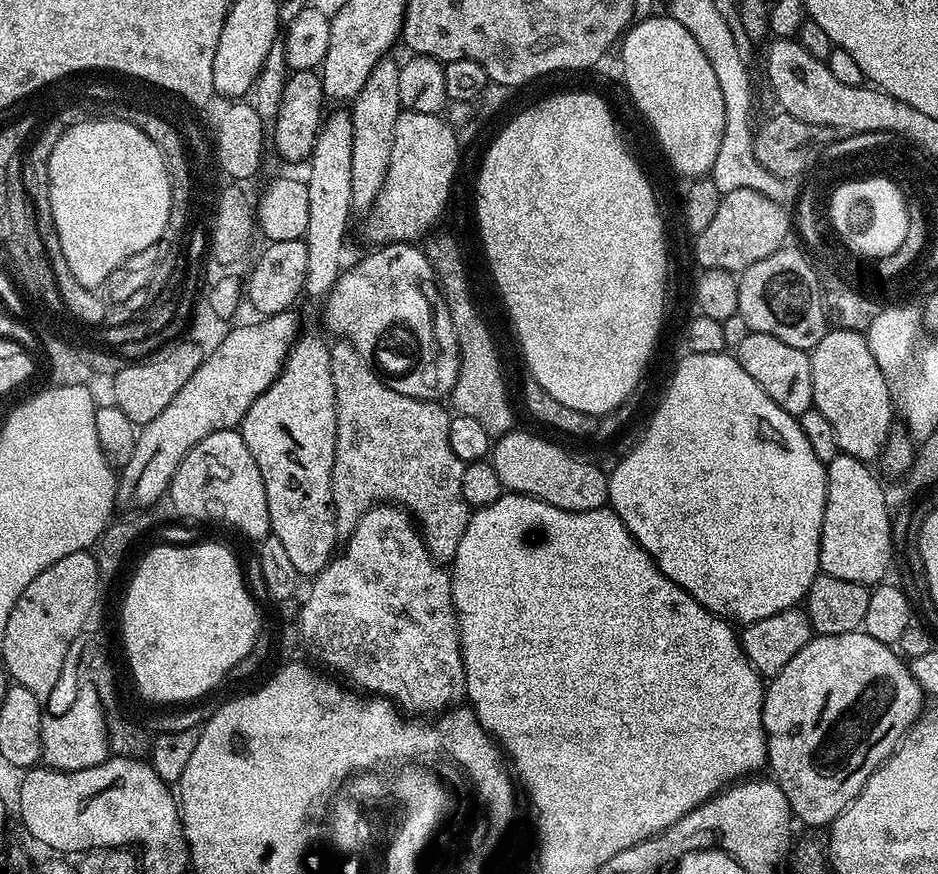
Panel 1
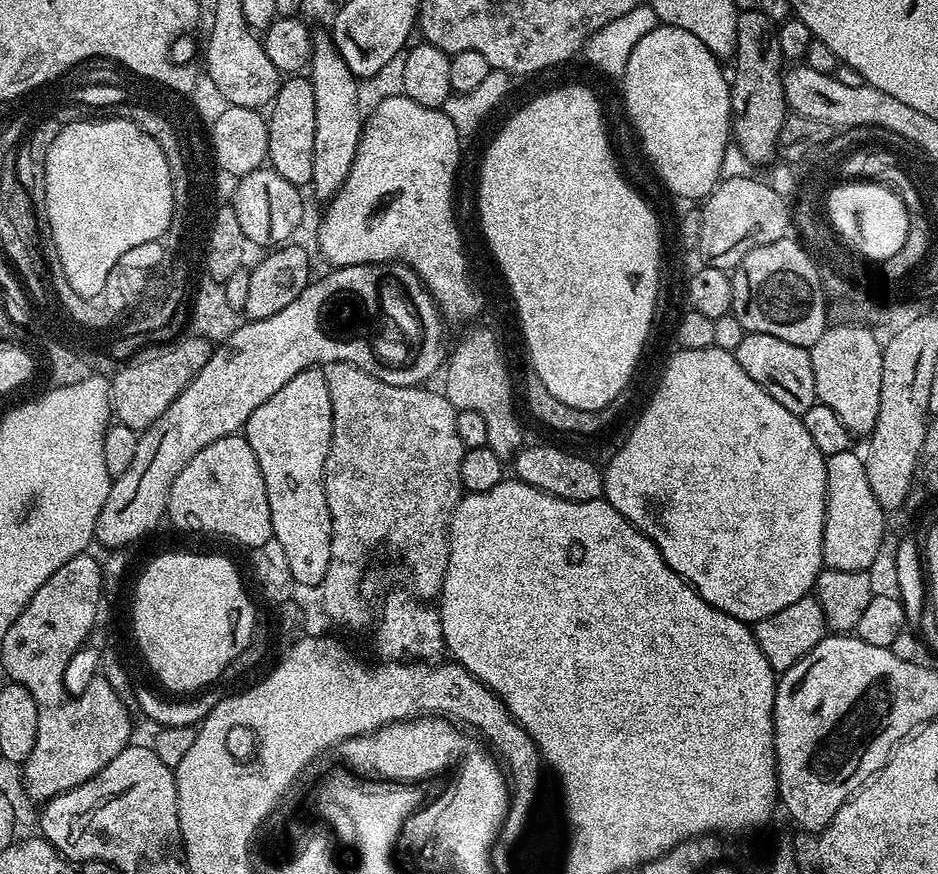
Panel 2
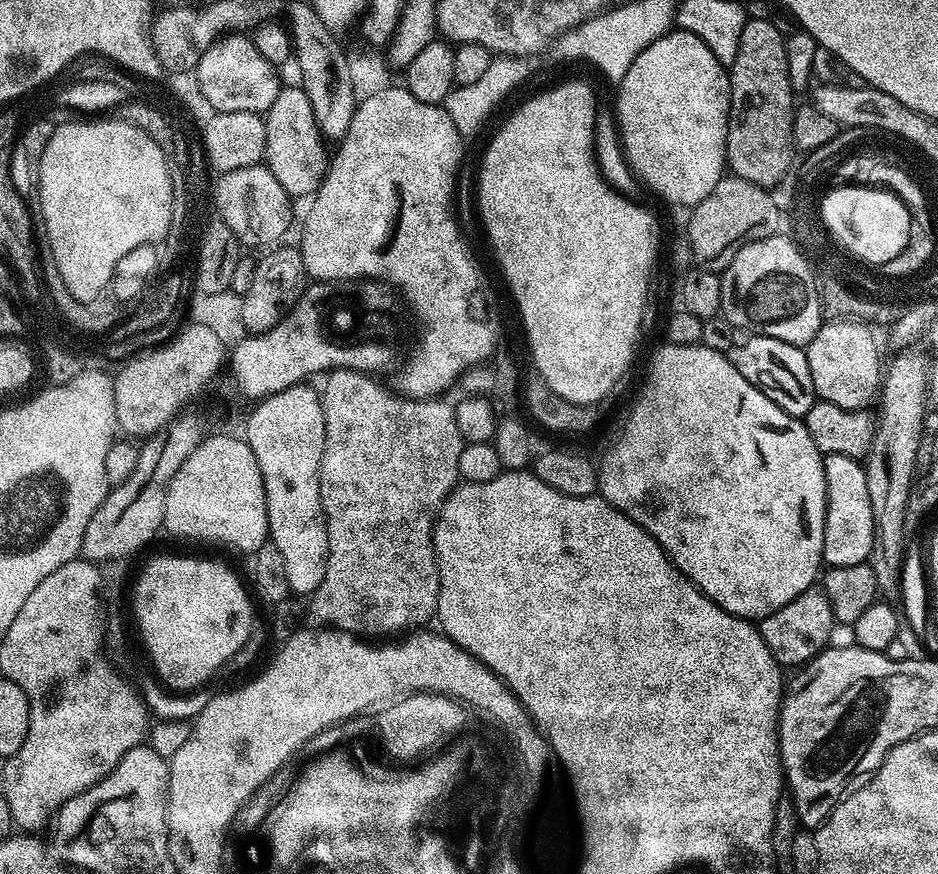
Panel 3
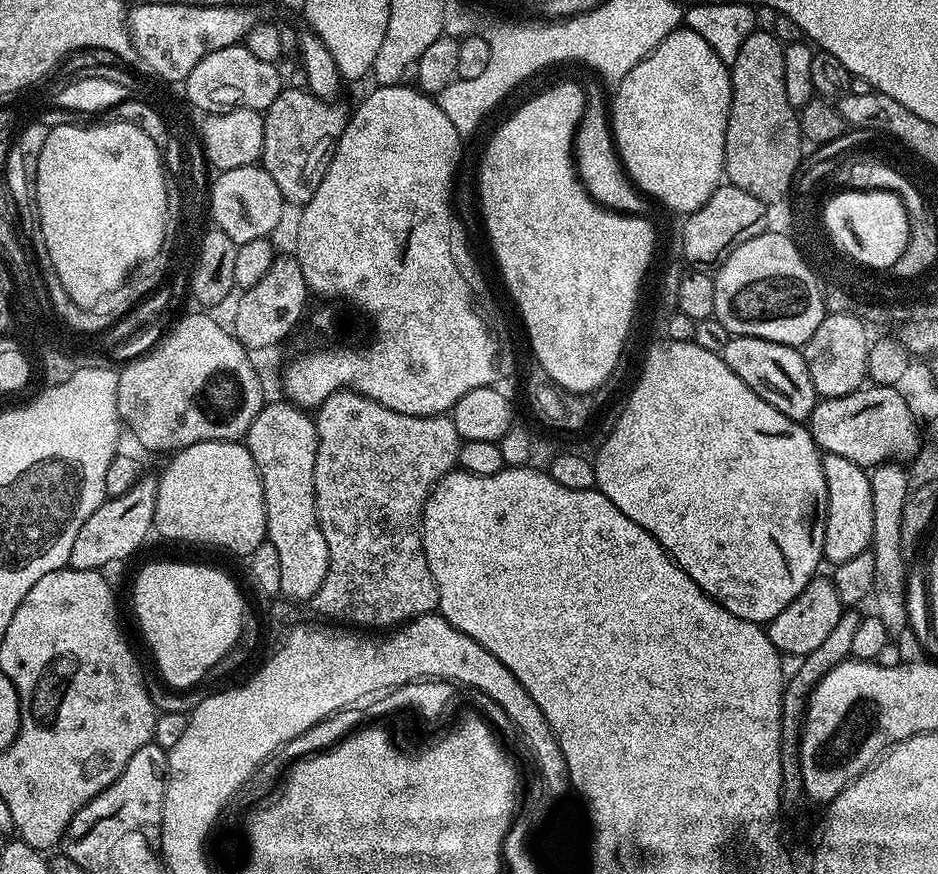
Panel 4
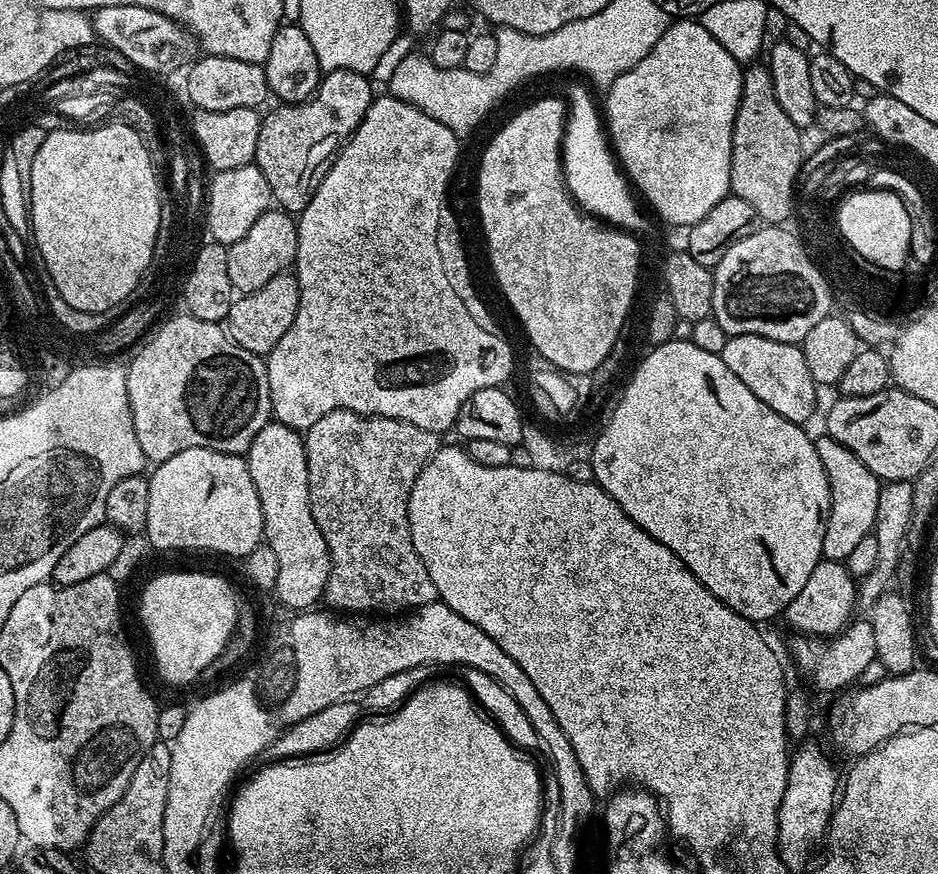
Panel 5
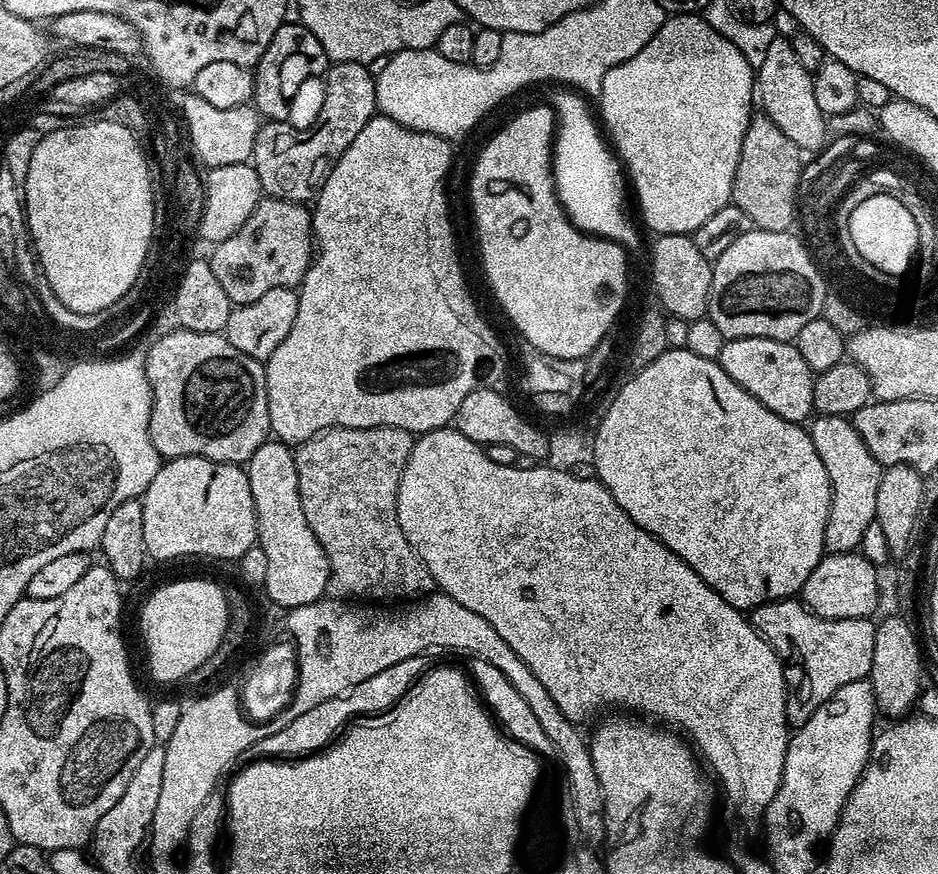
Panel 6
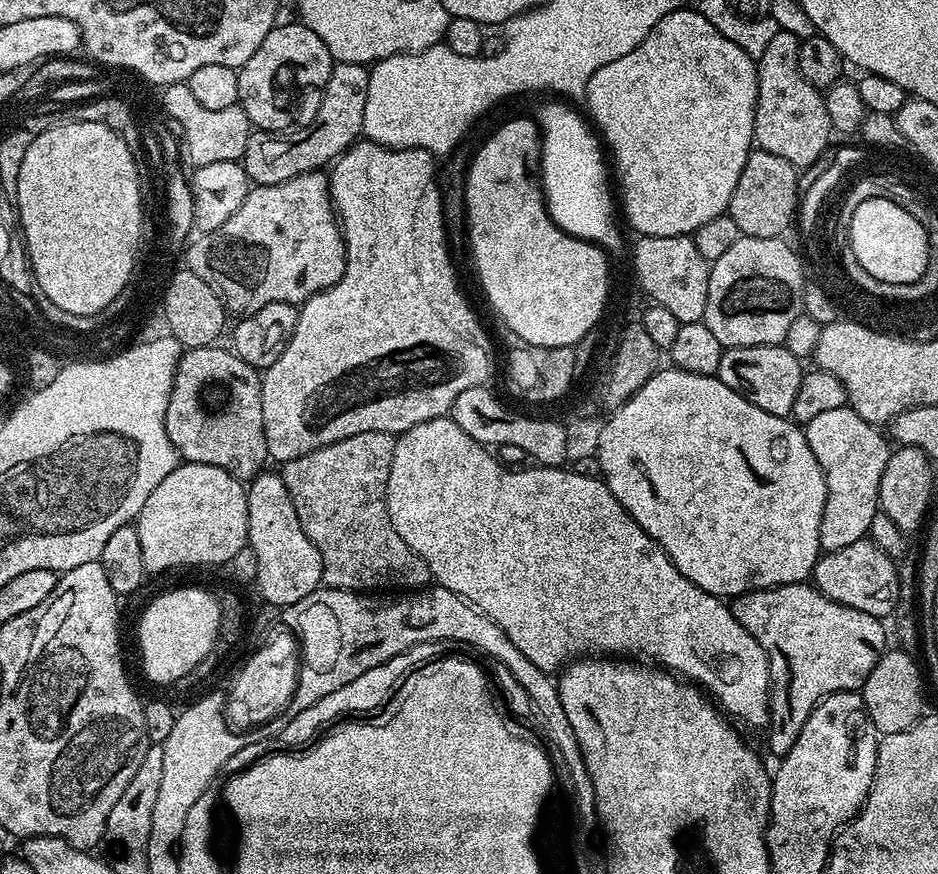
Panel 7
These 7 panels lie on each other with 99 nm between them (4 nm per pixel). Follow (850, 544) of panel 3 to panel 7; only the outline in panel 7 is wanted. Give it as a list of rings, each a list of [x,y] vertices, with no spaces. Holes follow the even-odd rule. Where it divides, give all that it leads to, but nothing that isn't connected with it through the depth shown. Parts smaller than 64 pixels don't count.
[[[851,406],[825,410],[822,414],[810,418],[810,422],[803,425],[803,430],[806,442],[810,442],[810,450],[814,450],[814,458],[818,458],[826,478],[826,506],[820,527],[820,547],[824,552],[842,550],[842,546],[850,546],[850,542],[858,542],[868,536],[874,514],[880,507],[879,483],[886,469],[890,444],[886,436],[884,441],[884,436],[880,433],[883,431],[877,425],[866,422]]]

